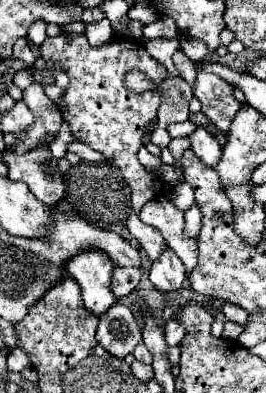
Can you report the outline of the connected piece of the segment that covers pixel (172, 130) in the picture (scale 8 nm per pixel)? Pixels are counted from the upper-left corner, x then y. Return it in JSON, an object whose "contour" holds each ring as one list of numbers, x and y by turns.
{"contour":[[183,121,183,123,171,123,169,125,169,135,171,137,187,137,195,131,195,125,191,121]]}

